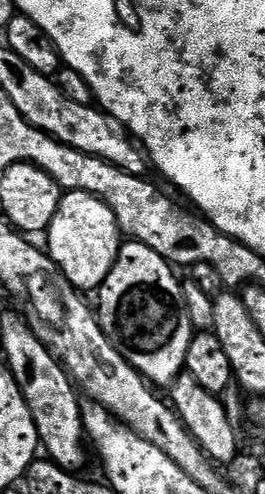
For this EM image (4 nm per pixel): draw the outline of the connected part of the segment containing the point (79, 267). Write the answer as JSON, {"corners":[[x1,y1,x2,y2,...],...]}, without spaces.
{"corners":[[68,190,64,193,61,204,57,208,57,216,53,216,51,227,45,232,46,238,46,253,50,254,51,258,59,265,61,273,80,292,88,292,87,290,91,290,91,292,98,291,99,285,105,280,105,276,109,276,109,272,119,255,121,245,121,231,114,212,109,208,109,204,105,204,101,199,89,192,81,192,80,190]]}

